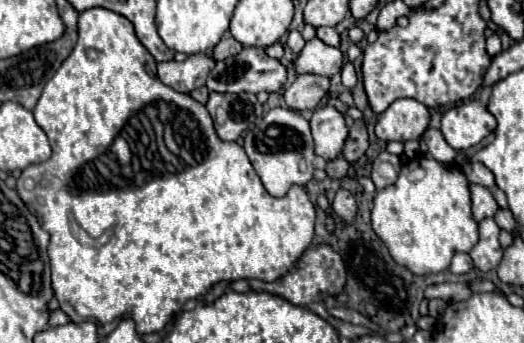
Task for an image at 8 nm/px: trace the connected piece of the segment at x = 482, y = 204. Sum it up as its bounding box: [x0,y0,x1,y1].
[471,184,499,222]

